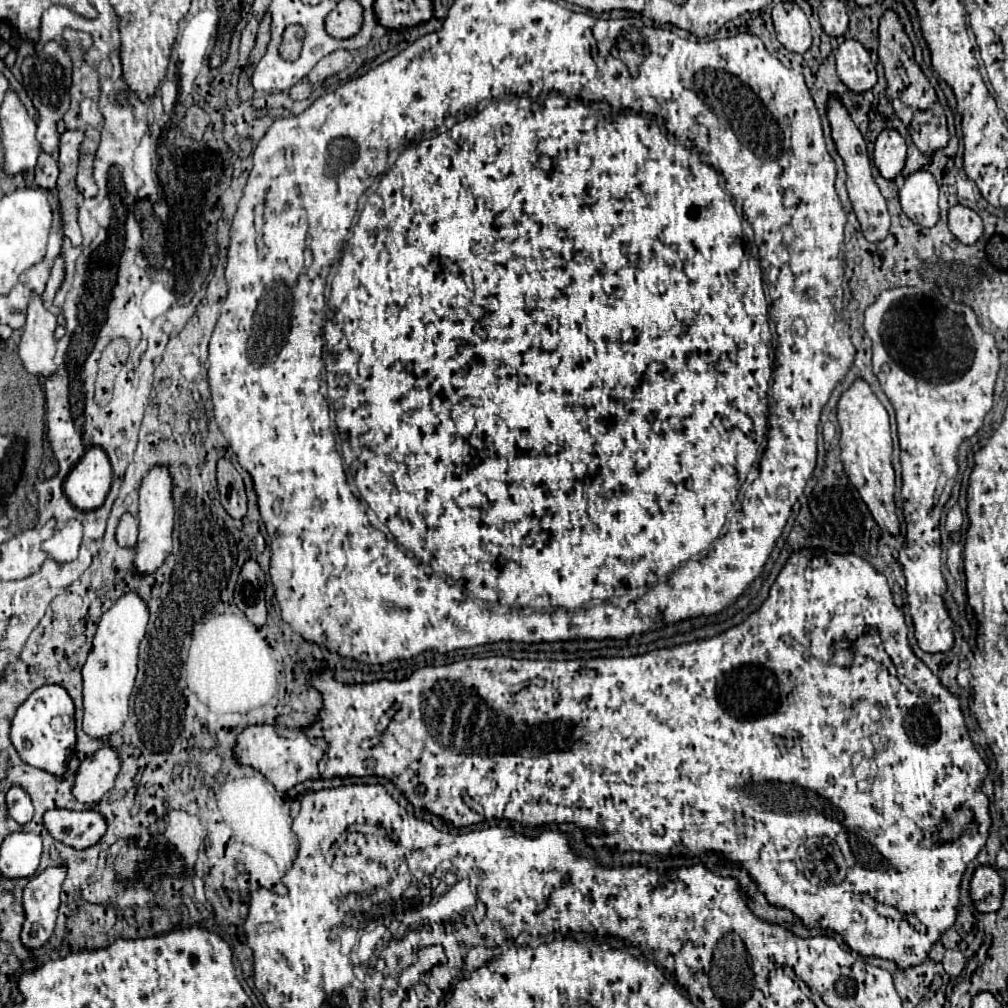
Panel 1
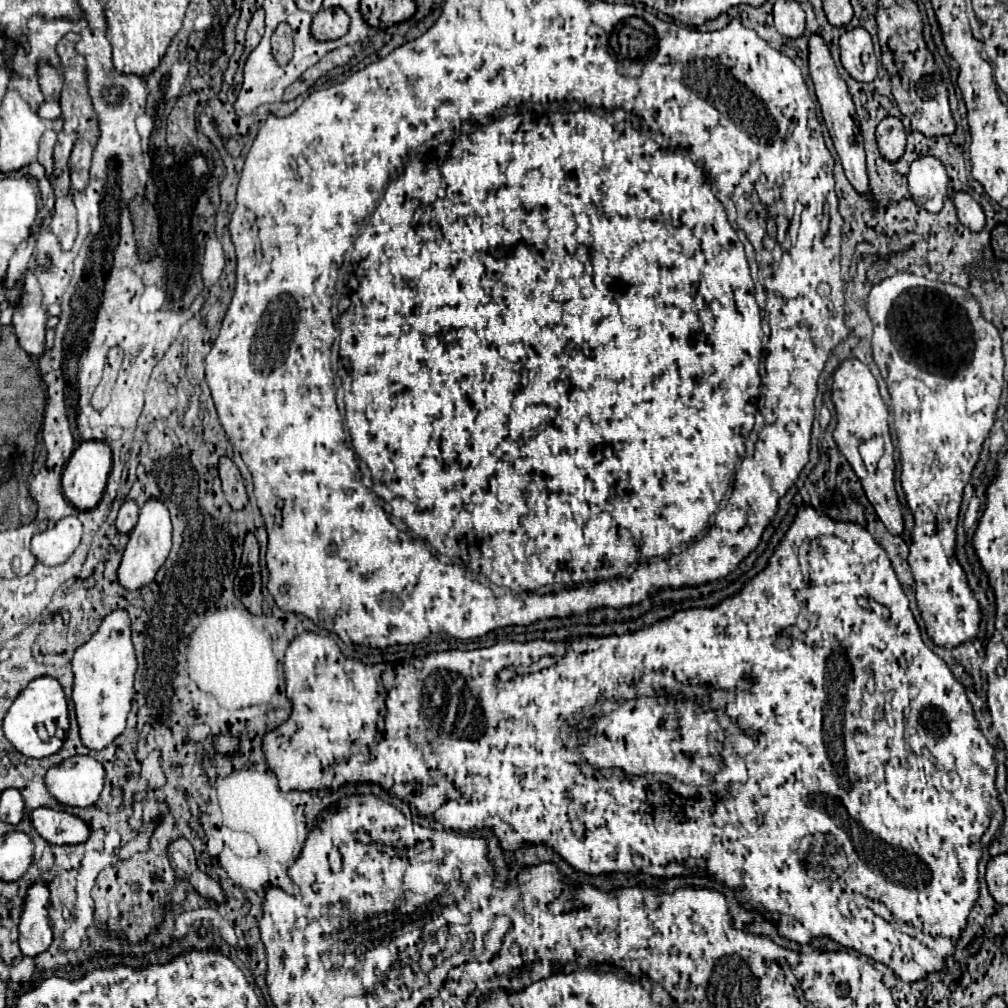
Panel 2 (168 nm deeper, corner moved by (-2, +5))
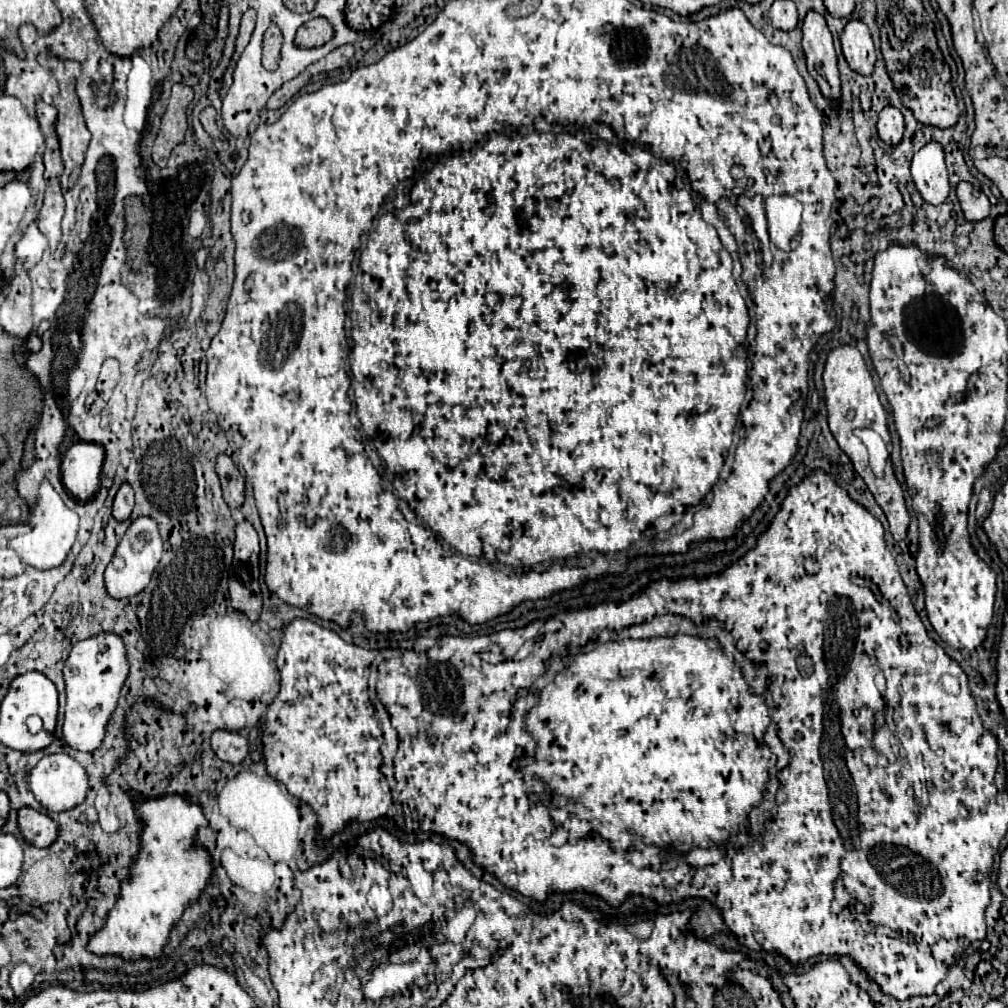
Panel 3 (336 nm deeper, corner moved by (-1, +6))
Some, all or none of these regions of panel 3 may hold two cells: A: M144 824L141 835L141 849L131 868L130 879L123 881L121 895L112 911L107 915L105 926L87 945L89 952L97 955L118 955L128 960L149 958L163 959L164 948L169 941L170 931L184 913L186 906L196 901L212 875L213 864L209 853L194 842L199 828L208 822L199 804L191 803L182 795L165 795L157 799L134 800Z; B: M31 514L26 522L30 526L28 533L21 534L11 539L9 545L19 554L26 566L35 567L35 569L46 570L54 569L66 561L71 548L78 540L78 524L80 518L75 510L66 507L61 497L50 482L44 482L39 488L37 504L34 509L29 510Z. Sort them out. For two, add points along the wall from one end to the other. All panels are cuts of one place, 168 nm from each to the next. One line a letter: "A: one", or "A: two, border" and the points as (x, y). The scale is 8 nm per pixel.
A: one
B: one

